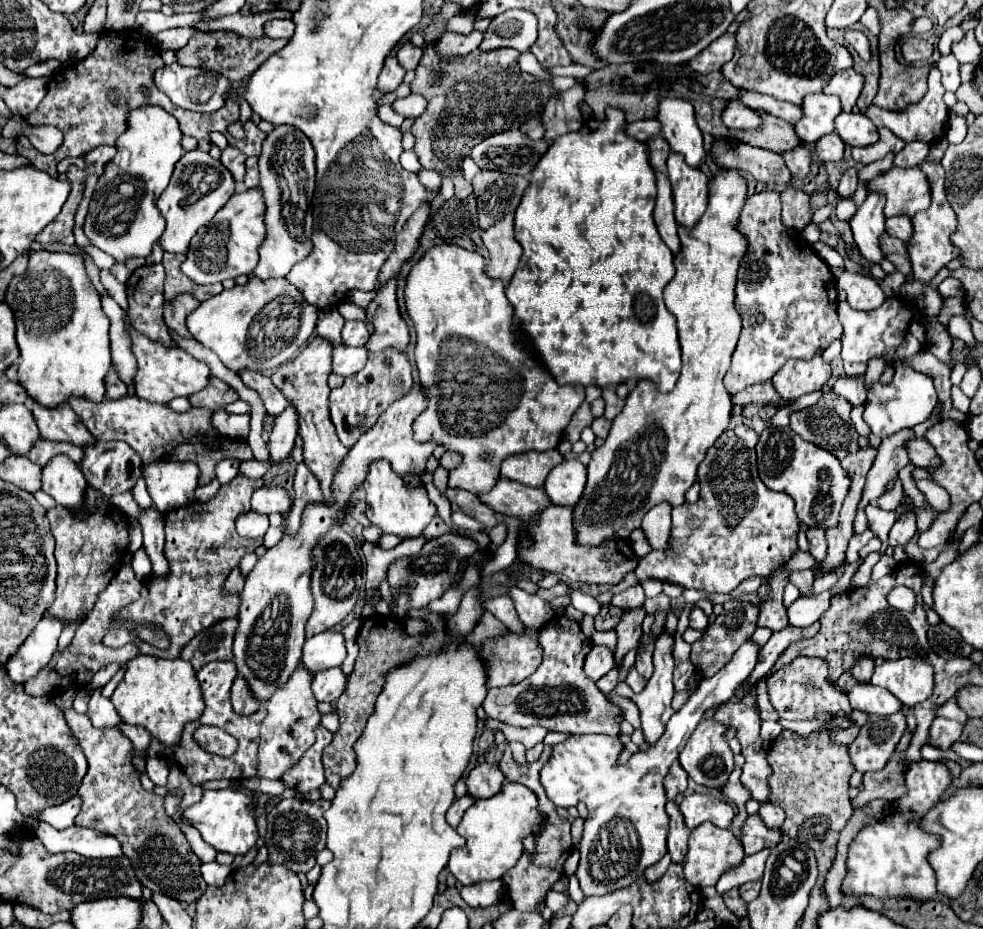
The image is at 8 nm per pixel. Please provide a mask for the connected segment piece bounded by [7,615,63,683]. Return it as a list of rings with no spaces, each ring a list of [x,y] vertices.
[[[45,615],[35,627],[35,631],[27,637],[23,647],[15,654],[15,659],[11,659],[11,663],[7,665],[9,677],[17,683],[25,683],[25,679],[35,676],[54,655],[61,631],[61,619]]]

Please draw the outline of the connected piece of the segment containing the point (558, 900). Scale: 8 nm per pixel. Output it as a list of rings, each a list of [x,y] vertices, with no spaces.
[[[549,891],[547,897],[545,897],[545,905],[547,905],[553,913],[557,913],[559,909],[563,909],[563,907],[567,905],[567,901],[569,901],[569,897],[567,897],[565,893],[557,893],[557,891]]]

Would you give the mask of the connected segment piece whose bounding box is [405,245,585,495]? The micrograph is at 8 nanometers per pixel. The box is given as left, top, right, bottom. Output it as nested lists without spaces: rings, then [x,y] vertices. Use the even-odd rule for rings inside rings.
[[[455,245],[429,249],[407,277],[405,303],[417,331],[415,363],[427,399],[427,409],[413,425],[415,439],[435,441],[443,445],[445,451],[461,455],[461,463],[449,471],[449,487],[461,487],[475,495],[487,493],[501,477],[499,467],[503,459],[527,451],[557,449],[565,437],[565,427],[585,399],[585,389],[571,385],[561,387],[553,375],[545,371],[513,321],[513,307],[505,297],[503,281],[487,275],[485,259],[479,253]],[[451,337],[471,339],[487,349],[449,349]]]

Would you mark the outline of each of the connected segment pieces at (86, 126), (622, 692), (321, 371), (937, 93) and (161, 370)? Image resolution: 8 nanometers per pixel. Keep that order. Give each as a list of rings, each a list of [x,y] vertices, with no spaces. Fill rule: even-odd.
[[[119,31],[113,37],[107,37],[107,33],[101,35],[99,41],[97,41],[97,47],[87,55],[87,59],[79,61],[73,67],[61,67],[53,75],[47,95],[39,103],[37,111],[27,117],[27,121],[31,125],[55,125],[57,129],[61,129],[61,133],[65,135],[63,145],[55,153],[43,155],[37,149],[33,149],[31,143],[27,143],[25,137],[21,137],[17,141],[17,153],[29,157],[37,169],[47,171],[49,175],[57,177],[57,163],[61,159],[85,155],[85,153],[89,153],[89,151],[93,151],[101,145],[115,145],[117,137],[127,131],[127,115],[133,109],[147,107],[147,105],[159,105],[167,113],[171,113],[179,121],[179,127],[181,127],[183,135],[191,135],[199,141],[201,151],[211,149],[209,135],[213,131],[219,131],[225,137],[229,137],[227,135],[227,125],[237,121],[239,115],[241,115],[237,99],[235,99],[237,97],[235,87],[231,89],[229,97],[225,99],[225,105],[219,111],[215,111],[215,113],[193,113],[193,111],[187,111],[187,109],[181,109],[181,107],[173,105],[171,99],[165,93],[159,93],[159,89],[153,83],[153,73],[159,67],[163,67],[161,55],[155,53],[155,45],[151,43],[151,39],[141,35],[139,31]],[[113,39],[115,39],[115,45],[119,45],[119,43],[121,45],[125,43],[125,45],[121,49],[113,49],[113,45],[111,45]],[[107,87],[117,89],[121,93],[121,105],[111,107],[111,103],[107,101]]]
[[[663,627],[663,631],[657,635],[655,639],[655,649],[653,649],[653,665],[655,665],[655,673],[653,677],[647,681],[645,691],[634,694],[626,682],[622,682],[609,693],[608,697],[623,696],[635,701],[635,705],[641,711],[641,727],[645,733],[645,741],[647,743],[655,743],[659,739],[659,735],[663,733],[663,727],[667,723],[667,719],[675,713],[671,707],[671,697],[673,697],[673,669],[675,669],[675,661],[673,661],[673,645],[675,645],[675,633],[667,631]]]
[[[315,337],[307,347],[295,357],[280,366],[273,375],[271,381],[289,401],[291,407],[295,407],[297,417],[299,417],[299,435],[305,441],[305,463],[307,467],[317,475],[323,495],[331,499],[329,495],[329,485],[331,485],[331,475],[335,473],[337,463],[341,463],[343,455],[347,455],[347,447],[339,441],[335,427],[329,419],[329,387],[327,387],[327,377],[331,373],[331,343],[323,337]]]
[[[933,67],[929,71],[929,77],[927,77],[927,93],[925,97],[919,101],[919,103],[913,103],[901,111],[889,111],[889,109],[881,109],[881,107],[875,107],[871,105],[867,109],[867,117],[877,125],[877,127],[887,127],[889,131],[893,131],[899,139],[903,139],[905,143],[911,143],[911,141],[923,141],[923,143],[931,143],[933,139],[939,141],[943,135],[945,135],[945,129],[947,129],[947,123],[949,123],[949,107],[943,103],[943,95],[945,95],[945,89],[941,85],[941,71],[937,67]]]
[[[127,327],[133,339],[133,351],[139,363],[139,375],[135,377],[137,397],[151,401],[151,403],[169,403],[175,397],[189,397],[203,387],[209,385],[209,367],[203,361],[197,361],[183,349],[165,349],[159,343],[149,341],[147,337],[139,335],[131,327]]]

